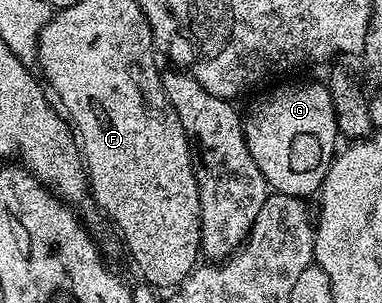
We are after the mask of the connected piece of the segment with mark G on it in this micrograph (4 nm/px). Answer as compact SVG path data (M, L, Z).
M324 84L285 85L267 94L243 124L251 159L263 171L270 190L302 199L320 190L339 149L337 112Z

